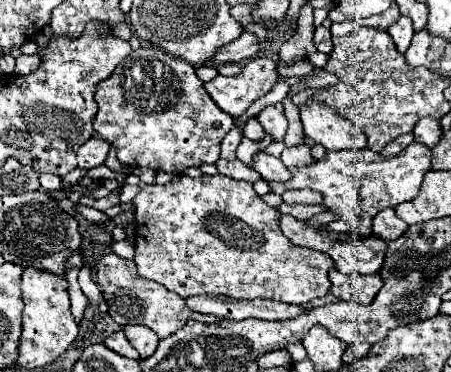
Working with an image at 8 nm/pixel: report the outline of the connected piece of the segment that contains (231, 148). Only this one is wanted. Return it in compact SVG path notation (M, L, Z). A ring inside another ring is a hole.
M235 119L233 129L229 131L229 135L221 143L221 159L235 159L237 157L235 151L239 147L241 139L243 139L243 125L239 123L239 119Z

